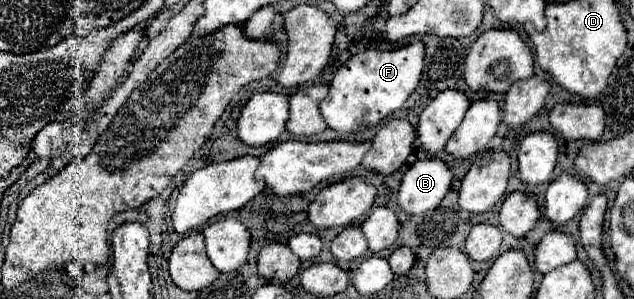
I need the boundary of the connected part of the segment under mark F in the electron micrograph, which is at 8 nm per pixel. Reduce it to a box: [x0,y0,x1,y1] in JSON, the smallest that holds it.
[320,41,424,137]

